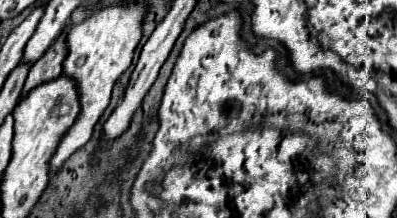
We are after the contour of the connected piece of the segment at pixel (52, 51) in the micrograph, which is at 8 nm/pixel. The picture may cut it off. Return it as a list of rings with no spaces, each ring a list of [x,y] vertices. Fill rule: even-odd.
[[[61,33],[61,37],[57,37],[57,43],[53,43],[45,51],[45,57],[41,57],[41,61],[35,61],[31,65],[23,93],[41,85],[41,81],[51,81],[51,79],[59,77],[63,73],[63,61],[65,61],[67,51],[69,51],[69,47],[65,45],[65,33]]]

